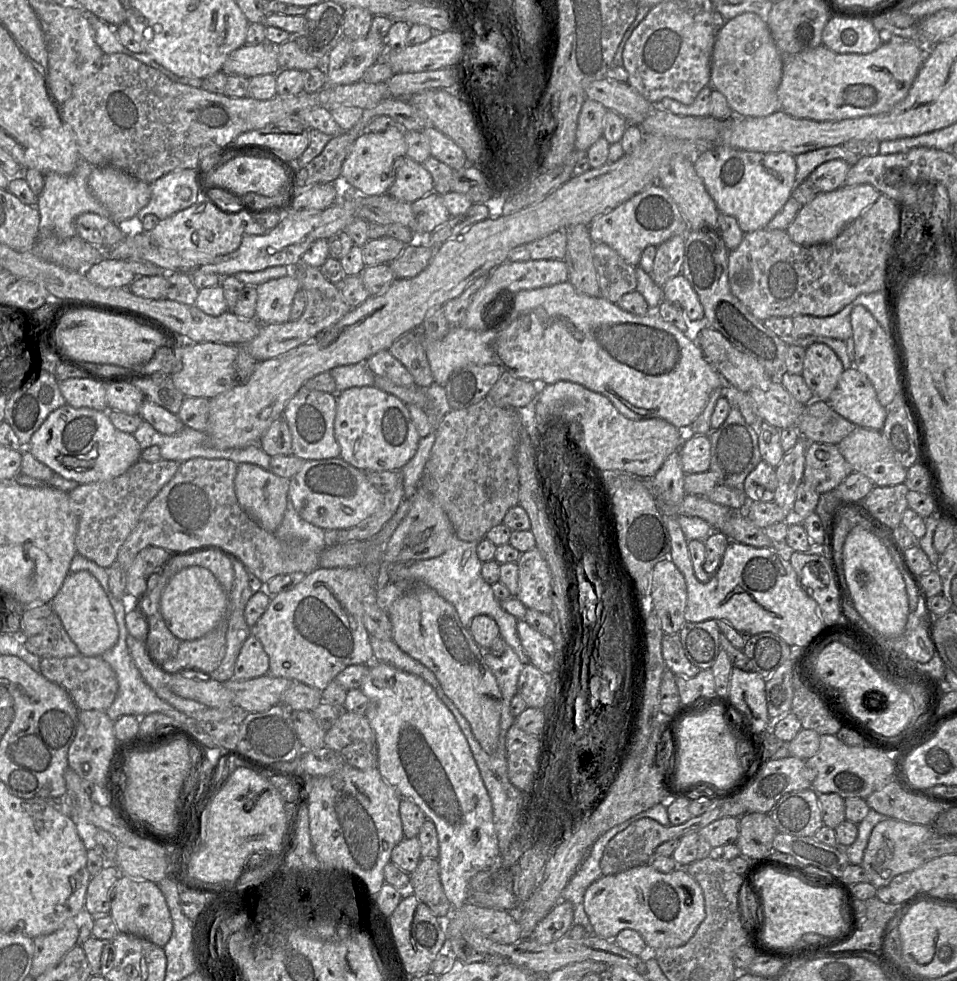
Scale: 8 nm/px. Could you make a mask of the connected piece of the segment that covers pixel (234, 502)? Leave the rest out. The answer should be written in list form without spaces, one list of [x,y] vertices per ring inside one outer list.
[[[195,457],[180,463],[172,479],[163,486],[142,512],[139,521],[123,545],[116,561],[124,571],[128,571],[137,554],[147,547],[158,547],[171,552],[196,551],[215,548],[238,558],[262,583],[267,583],[278,575],[303,572],[306,575],[319,567],[317,553],[302,547],[300,543],[290,543],[263,529],[240,506],[234,488],[238,464],[229,459],[208,459]]]

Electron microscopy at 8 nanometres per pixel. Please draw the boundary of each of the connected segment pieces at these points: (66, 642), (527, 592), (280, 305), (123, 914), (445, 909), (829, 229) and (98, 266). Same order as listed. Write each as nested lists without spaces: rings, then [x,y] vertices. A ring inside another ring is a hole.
[[[55,612],[48,617],[45,629],[27,638],[24,646],[39,658],[69,658],[80,655]]]
[[[539,549],[522,552],[517,560],[519,587],[516,597],[527,609],[549,614],[553,609],[551,576]]]
[[[293,273],[257,285],[255,319],[261,324],[288,321],[293,298],[299,289],[299,280]]]
[[[120,875],[112,891],[110,915],[119,932],[132,934],[164,947],[172,936],[173,922],[166,899],[156,883]]]
[[[422,858],[409,875],[414,895],[425,903],[437,918],[448,919],[452,906],[440,881],[438,859]]]
[[[870,184],[843,186],[832,192],[818,193],[811,202],[801,207],[786,232],[793,242],[802,246],[831,242],[848,224],[873,205],[880,195],[881,193]]]
[[[108,259],[92,265],[85,273],[88,280],[100,287],[128,288],[136,275],[127,268],[126,260]]]

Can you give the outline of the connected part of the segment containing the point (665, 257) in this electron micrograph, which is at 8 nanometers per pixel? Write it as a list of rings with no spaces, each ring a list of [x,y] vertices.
[[[676,235],[657,246],[650,276],[660,288],[663,288],[669,279],[681,274],[684,243],[685,235]]]

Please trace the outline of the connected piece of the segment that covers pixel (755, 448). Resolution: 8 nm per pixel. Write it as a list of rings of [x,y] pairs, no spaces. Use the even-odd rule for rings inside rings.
[[[732,406],[723,424],[710,431],[708,437],[711,443],[709,471],[716,475],[718,484],[743,489],[748,474],[762,461],[757,426],[747,423],[739,409]]]

